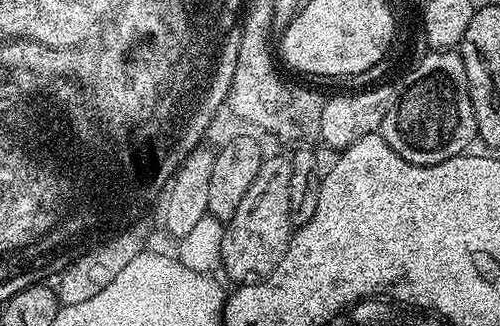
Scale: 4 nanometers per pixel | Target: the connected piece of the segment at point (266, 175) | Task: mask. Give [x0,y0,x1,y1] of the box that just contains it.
[220,154,293,284]

